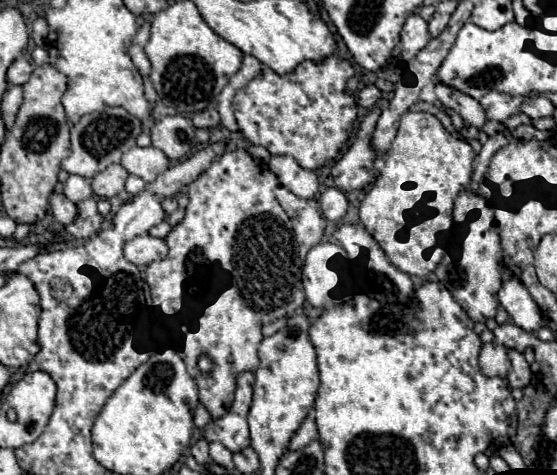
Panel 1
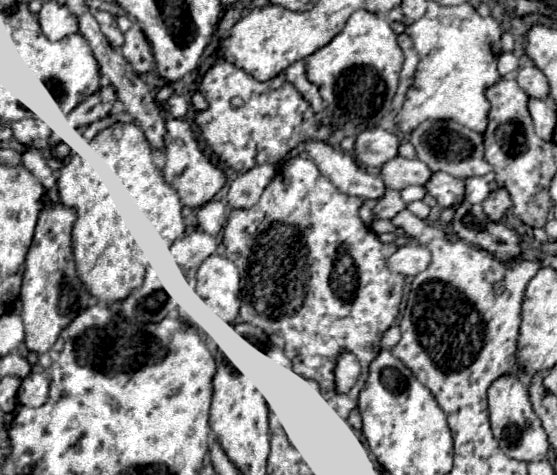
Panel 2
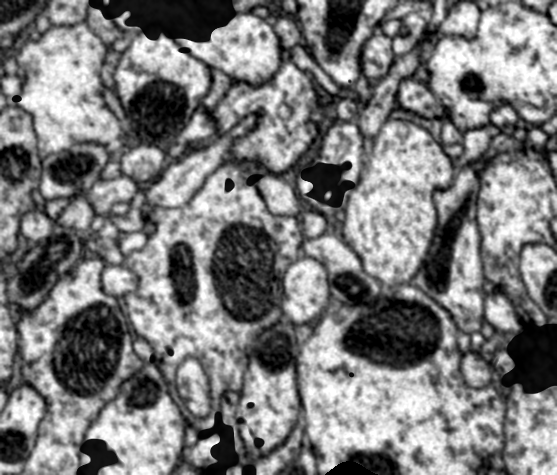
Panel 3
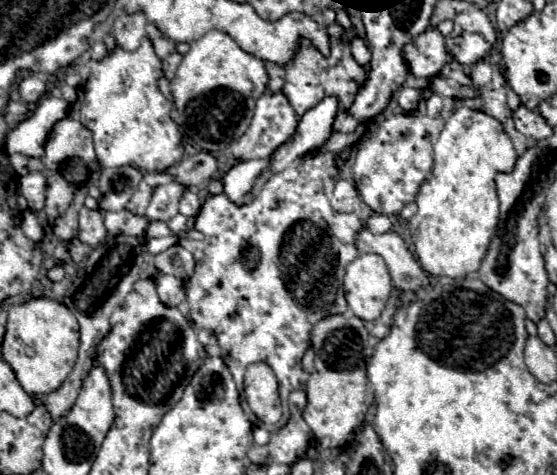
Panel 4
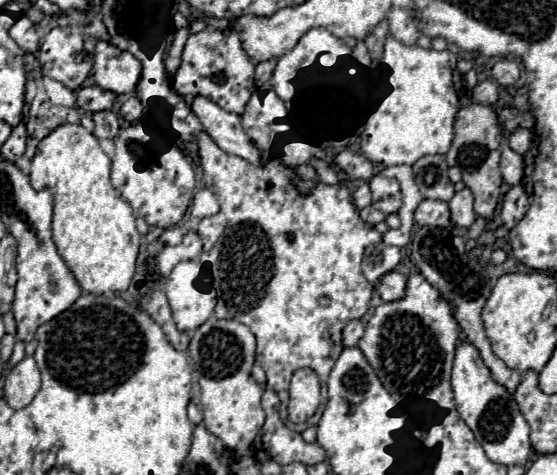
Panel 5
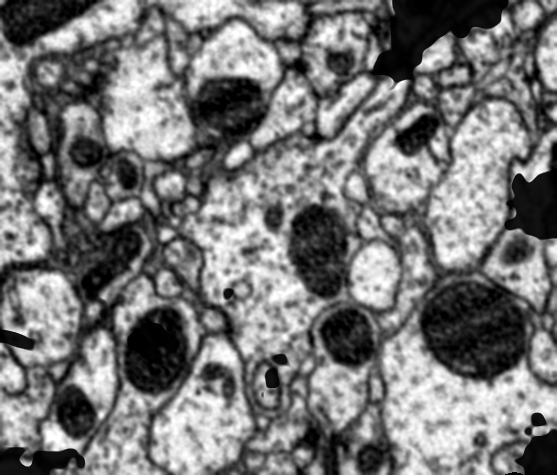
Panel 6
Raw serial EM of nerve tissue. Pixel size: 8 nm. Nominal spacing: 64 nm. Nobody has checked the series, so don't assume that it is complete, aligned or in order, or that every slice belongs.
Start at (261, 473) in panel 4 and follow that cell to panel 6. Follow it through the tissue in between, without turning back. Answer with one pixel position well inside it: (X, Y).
(254, 461)

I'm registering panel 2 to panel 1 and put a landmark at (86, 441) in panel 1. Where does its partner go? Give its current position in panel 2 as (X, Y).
(455, 454)

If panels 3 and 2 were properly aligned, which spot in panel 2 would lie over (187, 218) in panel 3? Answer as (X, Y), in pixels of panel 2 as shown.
(336, 208)

